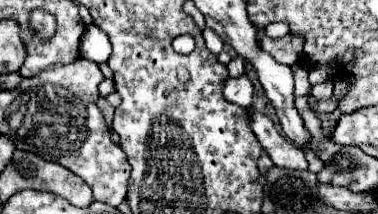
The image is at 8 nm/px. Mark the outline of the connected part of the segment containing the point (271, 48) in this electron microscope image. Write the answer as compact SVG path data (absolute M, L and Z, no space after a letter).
M289 33L289 35L281 37L281 39L263 37L261 39L261 49L271 53L277 59L277 63L293 65L303 55L303 43L305 43L303 37Z

